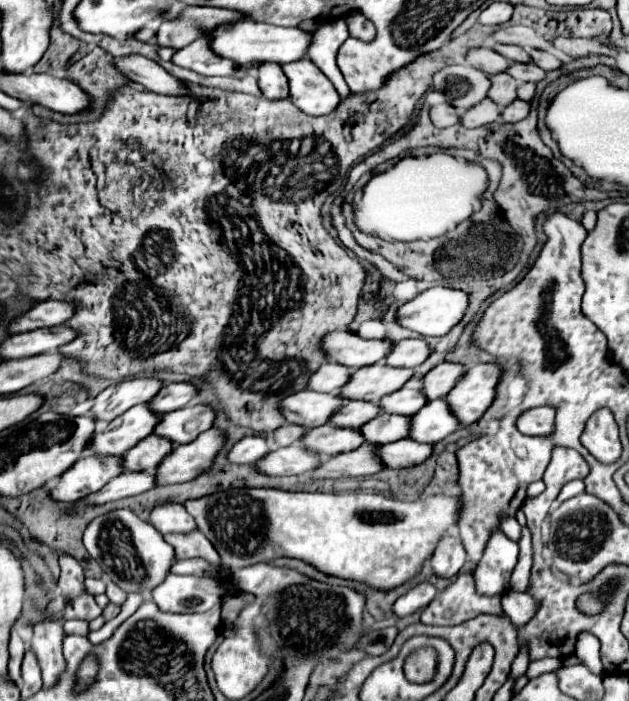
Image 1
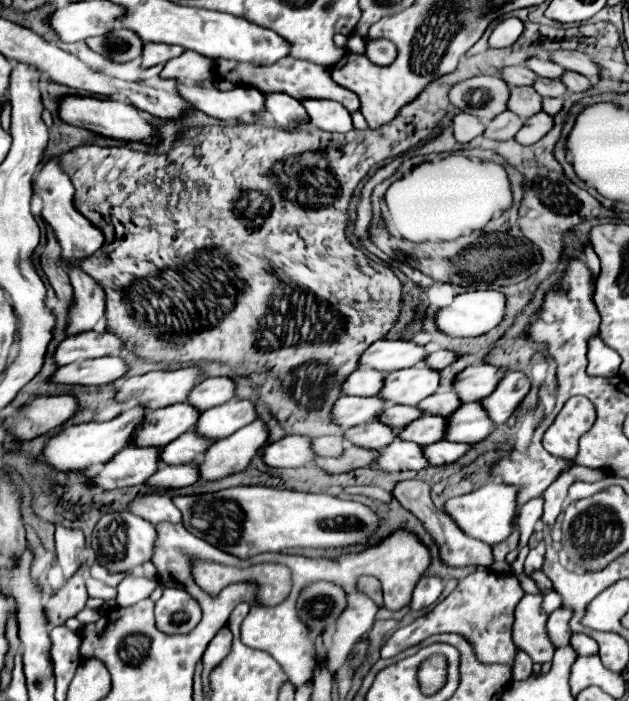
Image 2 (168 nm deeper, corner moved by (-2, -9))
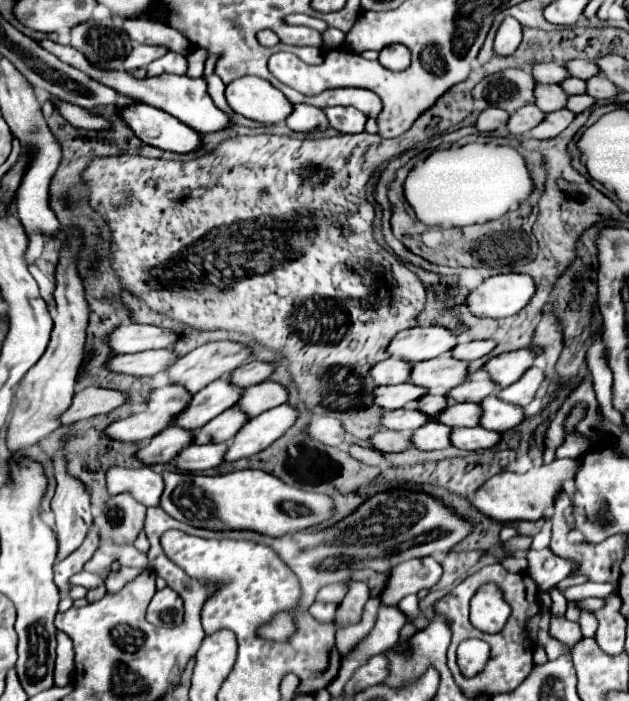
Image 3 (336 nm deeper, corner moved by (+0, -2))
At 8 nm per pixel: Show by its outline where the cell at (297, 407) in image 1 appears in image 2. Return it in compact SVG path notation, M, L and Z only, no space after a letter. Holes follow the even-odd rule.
M341 396L331 408L331 420L341 428L351 428L361 422L375 420L377 414L383 410L383 400L377 396L359 398L359 396Z

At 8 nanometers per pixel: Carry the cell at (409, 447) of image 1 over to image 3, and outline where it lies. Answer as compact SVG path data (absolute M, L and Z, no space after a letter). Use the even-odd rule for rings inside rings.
M465 427L465 429L455 429L451 443L457 449L489 449L501 441L501 435L497 431L487 431L481 427Z

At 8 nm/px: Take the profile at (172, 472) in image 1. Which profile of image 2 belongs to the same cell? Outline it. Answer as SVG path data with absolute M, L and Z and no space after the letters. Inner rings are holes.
M255 420L231 436L213 442L211 448L207 448L203 462L199 462L201 480L219 480L247 468L265 440L267 428L261 420Z

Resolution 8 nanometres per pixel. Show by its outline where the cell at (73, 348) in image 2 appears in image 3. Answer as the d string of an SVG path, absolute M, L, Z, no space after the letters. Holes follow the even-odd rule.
M123 323L109 337L109 345L115 353L139 353L149 349L167 349L179 341L179 333L143 323Z

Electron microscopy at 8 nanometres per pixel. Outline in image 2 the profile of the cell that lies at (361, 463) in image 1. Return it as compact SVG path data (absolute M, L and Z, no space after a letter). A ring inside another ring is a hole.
M395 438L387 448L379 452L379 456L375 458L375 464L371 464L371 470L391 474L401 470L423 470L427 466L429 464L419 444L411 444L411 442L403 442Z

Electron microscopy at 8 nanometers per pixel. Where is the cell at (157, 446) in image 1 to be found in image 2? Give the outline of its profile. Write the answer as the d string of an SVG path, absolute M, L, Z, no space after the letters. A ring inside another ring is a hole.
M185 432L183 436L175 438L171 444L163 448L163 456L159 460L163 464L189 464L201 460L203 452L207 450L209 442L193 432Z

